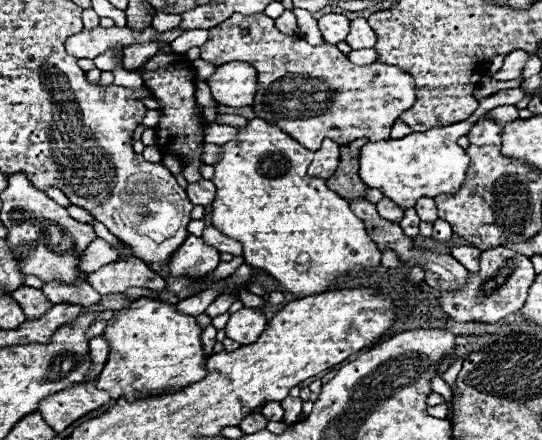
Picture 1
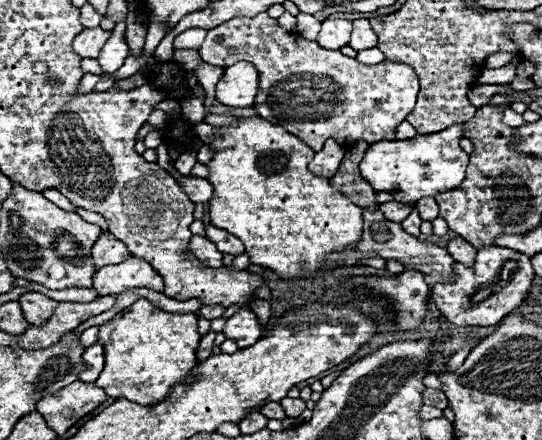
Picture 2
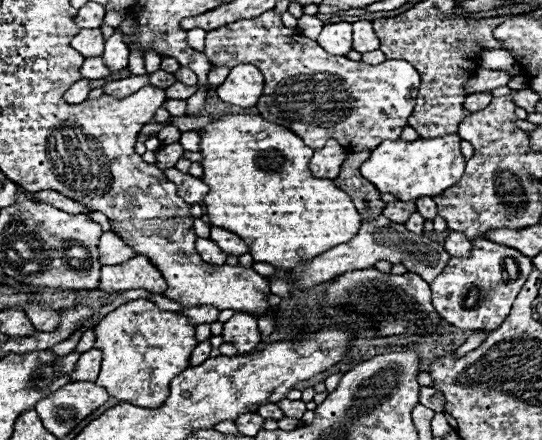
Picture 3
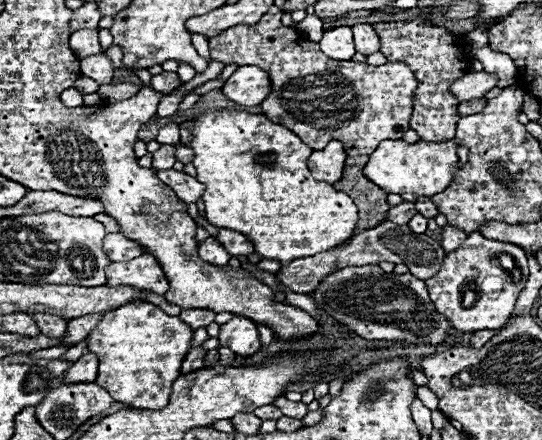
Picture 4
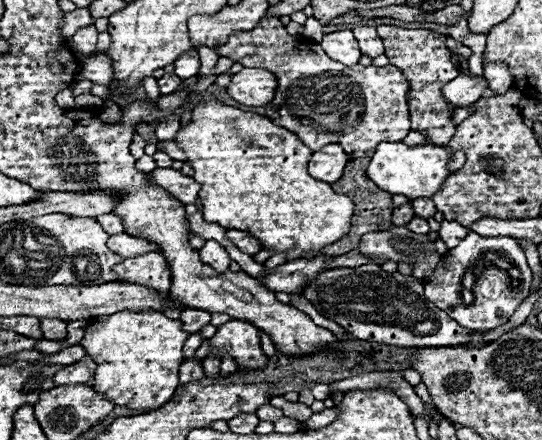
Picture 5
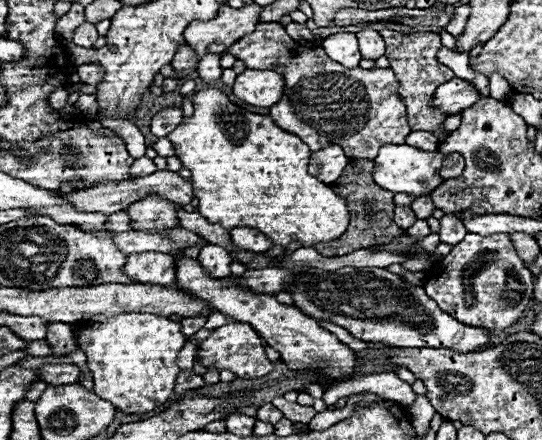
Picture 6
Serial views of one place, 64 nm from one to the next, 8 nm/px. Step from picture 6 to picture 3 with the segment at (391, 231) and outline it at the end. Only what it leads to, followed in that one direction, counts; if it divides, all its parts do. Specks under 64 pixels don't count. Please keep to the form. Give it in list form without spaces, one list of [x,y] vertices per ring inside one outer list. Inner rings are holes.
[[[368,150],[348,154],[348,158],[340,168],[338,178],[334,178],[334,184],[354,200],[364,220],[382,214],[382,208],[384,208],[384,202],[380,200],[380,192],[374,188],[374,184],[370,184],[368,180],[362,180],[362,174],[358,172],[360,164],[366,160],[368,154],[370,154]]]

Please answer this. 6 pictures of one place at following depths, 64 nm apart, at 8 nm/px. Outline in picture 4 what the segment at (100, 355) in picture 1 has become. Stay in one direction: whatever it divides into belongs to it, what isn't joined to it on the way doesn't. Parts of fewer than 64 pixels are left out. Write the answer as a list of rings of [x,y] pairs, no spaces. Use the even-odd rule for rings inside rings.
[[[86,352],[80,360],[72,364],[70,370],[66,370],[66,382],[94,382],[98,376],[98,356],[92,352]]]

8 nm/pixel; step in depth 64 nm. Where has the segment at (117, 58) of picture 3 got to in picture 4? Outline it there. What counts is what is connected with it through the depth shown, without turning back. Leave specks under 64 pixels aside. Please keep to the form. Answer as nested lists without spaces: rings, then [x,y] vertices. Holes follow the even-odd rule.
[[[112,44],[104,54],[110,58],[110,62],[112,62],[114,68],[124,68],[124,62],[122,62],[122,48],[120,48],[120,46]]]

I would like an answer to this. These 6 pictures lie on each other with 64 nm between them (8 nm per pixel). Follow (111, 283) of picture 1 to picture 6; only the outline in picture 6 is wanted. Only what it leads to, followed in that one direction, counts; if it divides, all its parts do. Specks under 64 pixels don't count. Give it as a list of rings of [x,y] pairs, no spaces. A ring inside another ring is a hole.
[[[164,252],[130,254],[122,272],[140,284],[158,284],[164,288],[170,288],[176,280],[174,256]]]

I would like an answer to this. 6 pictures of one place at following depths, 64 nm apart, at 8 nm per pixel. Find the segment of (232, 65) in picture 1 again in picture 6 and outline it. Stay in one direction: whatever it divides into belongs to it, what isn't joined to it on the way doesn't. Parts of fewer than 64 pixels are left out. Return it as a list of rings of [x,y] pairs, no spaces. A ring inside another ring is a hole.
[[[244,70],[236,76],[232,92],[250,106],[268,108],[282,96],[284,80],[274,70]]]

